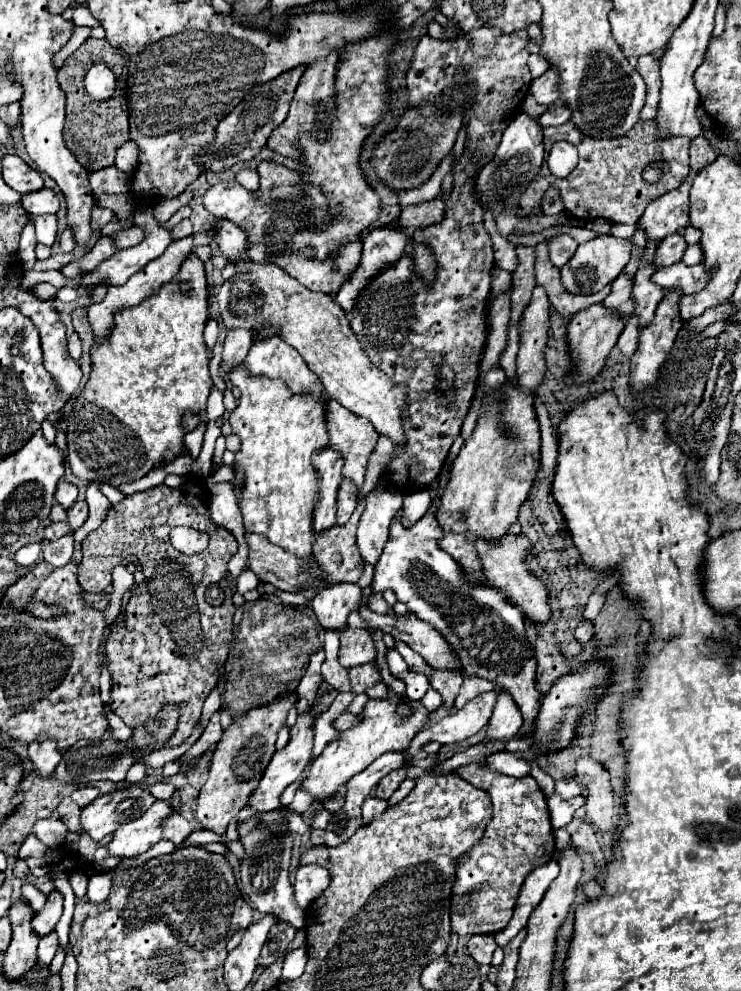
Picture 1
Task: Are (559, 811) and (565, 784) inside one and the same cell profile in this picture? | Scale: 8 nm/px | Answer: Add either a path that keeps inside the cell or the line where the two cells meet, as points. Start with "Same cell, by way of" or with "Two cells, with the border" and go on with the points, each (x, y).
Two cells, with the border (555, 793), (560, 795), (560, 797), (562, 797), (562, 799), (565, 800), (570, 799), (573, 796), (579, 796), (582, 794)

